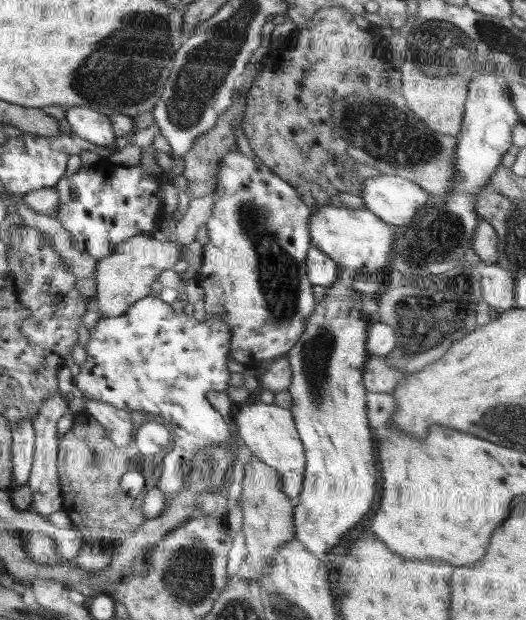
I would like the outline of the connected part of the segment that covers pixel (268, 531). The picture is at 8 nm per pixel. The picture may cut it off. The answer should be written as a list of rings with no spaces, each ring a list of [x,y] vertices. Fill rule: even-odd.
[[[252,456],[244,465],[244,476],[240,505],[243,513],[244,545],[246,545],[246,559],[242,569],[237,573],[243,578],[252,591],[259,587],[259,580],[266,576],[268,569],[272,569],[272,559],[276,551],[280,551],[280,545],[292,541],[296,535],[294,527],[295,501],[280,489],[279,473],[270,465],[262,463],[258,457]]]

